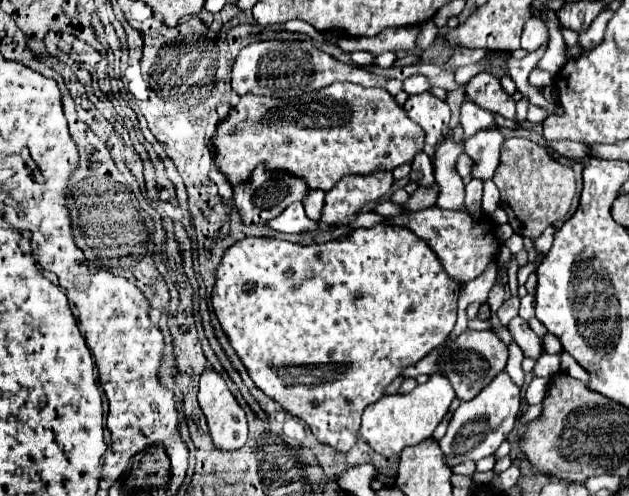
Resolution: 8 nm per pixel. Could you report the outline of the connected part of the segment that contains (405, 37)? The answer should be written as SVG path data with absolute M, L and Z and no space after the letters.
M401 26L401 28L391 28L391 30L381 30L375 38L347 38L343 36L337 44L345 52L353 50L365 50L373 54L383 54L387 50L411 50L415 48L415 38L417 38L419 28L417 26Z

